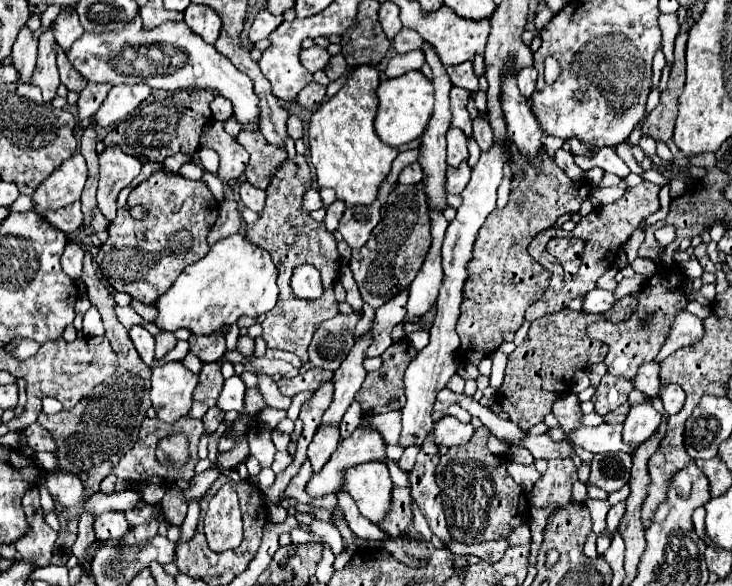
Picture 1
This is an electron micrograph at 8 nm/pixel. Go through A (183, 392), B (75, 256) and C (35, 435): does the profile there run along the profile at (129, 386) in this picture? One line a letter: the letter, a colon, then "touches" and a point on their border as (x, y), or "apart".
A: touches (150, 387)
B: touches (82, 265)
C: touches (49, 434)

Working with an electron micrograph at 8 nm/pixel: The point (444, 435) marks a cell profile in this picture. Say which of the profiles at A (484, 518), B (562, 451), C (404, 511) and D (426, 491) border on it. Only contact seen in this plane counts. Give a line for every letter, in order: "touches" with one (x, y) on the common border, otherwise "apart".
A: touches (464, 443)
B: apart
C: apart
D: touches (434, 438)

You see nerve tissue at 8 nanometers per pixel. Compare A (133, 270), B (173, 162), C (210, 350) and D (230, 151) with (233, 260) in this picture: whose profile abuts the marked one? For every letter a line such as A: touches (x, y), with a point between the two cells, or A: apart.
A: touches (179, 274)
B: apart
C: touches (209, 334)
D: apart

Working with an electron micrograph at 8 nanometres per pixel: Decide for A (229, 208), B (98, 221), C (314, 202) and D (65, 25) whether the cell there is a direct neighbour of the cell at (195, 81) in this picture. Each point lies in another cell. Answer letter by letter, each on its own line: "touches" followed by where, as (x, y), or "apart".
A: apart
B: apart
C: apart
D: touches (74, 42)

